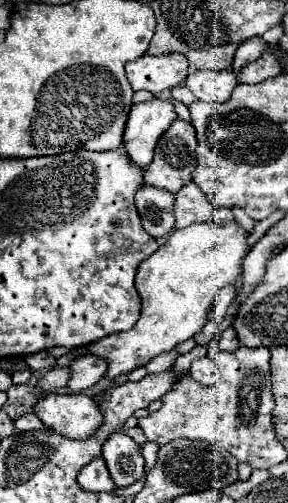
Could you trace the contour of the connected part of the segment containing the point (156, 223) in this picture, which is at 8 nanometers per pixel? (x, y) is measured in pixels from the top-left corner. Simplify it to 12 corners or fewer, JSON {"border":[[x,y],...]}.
{"border":[[142,186],[136,208],[144,230],[160,238],[174,230],[174,196]]}

